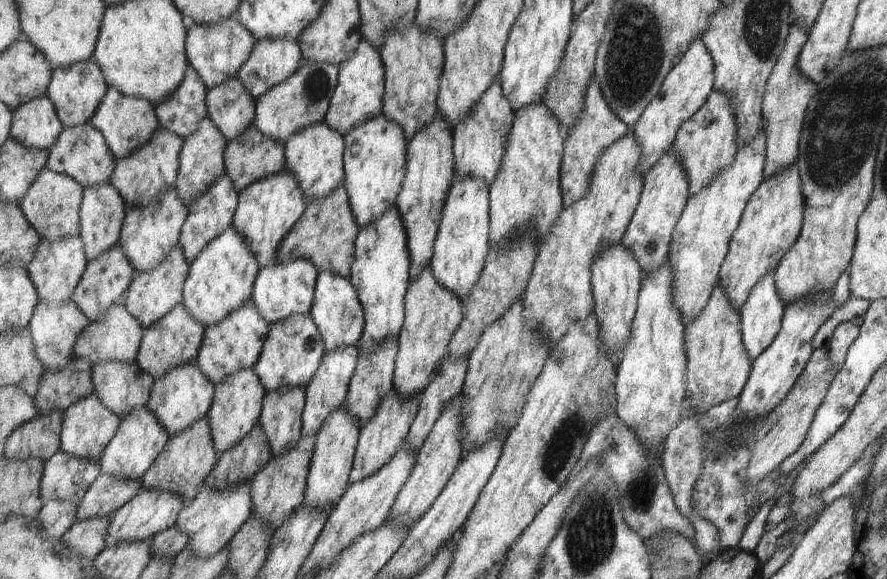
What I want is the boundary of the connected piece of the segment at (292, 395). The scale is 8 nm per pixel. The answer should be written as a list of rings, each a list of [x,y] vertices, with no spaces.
[[[298,385],[267,394],[260,424],[270,440],[273,455],[288,451],[302,438],[302,417],[306,410],[306,388]]]

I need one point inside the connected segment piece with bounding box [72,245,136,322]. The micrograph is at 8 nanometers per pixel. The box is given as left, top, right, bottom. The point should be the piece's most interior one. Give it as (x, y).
(108, 278)

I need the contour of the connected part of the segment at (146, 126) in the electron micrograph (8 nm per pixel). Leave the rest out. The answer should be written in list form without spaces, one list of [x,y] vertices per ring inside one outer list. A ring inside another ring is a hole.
[[[117,88],[109,89],[93,118],[93,125],[105,136],[111,147],[111,152],[117,159],[125,158],[138,147],[147,144],[152,135],[161,128],[155,106],[149,99],[123,94]]]

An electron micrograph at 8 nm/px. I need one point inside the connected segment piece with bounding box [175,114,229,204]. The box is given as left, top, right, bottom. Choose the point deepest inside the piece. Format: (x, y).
(203, 159)

